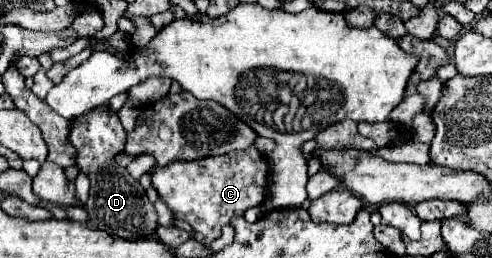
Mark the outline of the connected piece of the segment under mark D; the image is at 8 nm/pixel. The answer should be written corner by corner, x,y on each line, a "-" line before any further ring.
99,106
97,110
91,110
89,114
83,114
73,120
71,144
77,148
77,166
81,172
85,172
91,180
89,200
85,204
85,210
89,214
89,226
101,228
109,232
111,236
123,238
123,240
141,240
149,238
157,228
157,214
153,204
147,200
147,194
139,180
131,178
123,166
115,164
115,156
123,152
127,134
117,118
117,114
109,112
107,106

